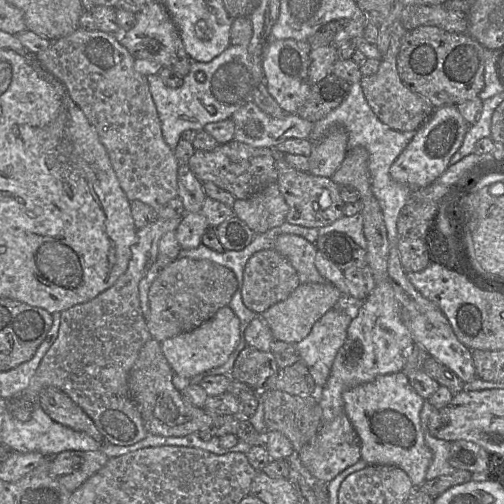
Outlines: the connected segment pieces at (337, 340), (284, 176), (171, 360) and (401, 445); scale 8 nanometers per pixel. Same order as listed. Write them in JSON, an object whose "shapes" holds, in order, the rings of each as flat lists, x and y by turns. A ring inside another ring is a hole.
{"shapes":[[[328,310,316,321,310,333,294,344,300,361,328,378,336,355,346,340,351,320,351,310]],[[277,155,275,167,276,184,288,205,286,222,309,228,321,228,344,216,345,203,340,197,339,185,331,178,299,171,290,166,282,155]],[[230,307,219,309,208,321,196,329,166,339,161,350,173,372,183,378,193,376,224,364,240,341,240,320]],[[402,371,379,375,372,381,343,392,344,412,361,441,361,457,368,465,393,465,404,470,414,487,426,481,433,453,425,442,420,413,425,399,412,387]]]}

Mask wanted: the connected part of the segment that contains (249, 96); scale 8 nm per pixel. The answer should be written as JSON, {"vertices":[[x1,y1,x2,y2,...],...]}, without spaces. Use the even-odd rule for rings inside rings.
{"vertices":[[230,45,210,62,191,63,190,71,179,88,166,86,158,74,146,77,163,138,174,151,184,131,198,132,209,123,229,119,235,111,252,102,256,89,264,79,264,72,259,58,252,58,249,54,248,46]]}

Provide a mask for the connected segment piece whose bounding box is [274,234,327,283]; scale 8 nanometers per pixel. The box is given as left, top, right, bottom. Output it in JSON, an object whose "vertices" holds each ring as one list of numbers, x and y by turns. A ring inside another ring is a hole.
{"vertices":[[281,234,276,238,274,249,289,260,301,283,327,282,315,266,318,251,315,243,298,235]]}

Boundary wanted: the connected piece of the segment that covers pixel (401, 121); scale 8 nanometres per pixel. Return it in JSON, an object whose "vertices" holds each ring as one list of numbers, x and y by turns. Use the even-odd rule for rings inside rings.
{"vertices":[[400,19,396,20,392,25,389,48,381,56,378,71,371,76,362,76,360,80,364,96,375,115,389,128,399,132,417,131,434,111,425,98,405,86,398,74,397,57,406,32]]}

